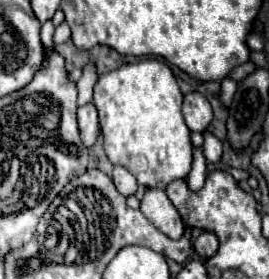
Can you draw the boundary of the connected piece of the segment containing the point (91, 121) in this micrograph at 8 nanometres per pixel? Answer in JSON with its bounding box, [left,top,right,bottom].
[77,102,99,146]

